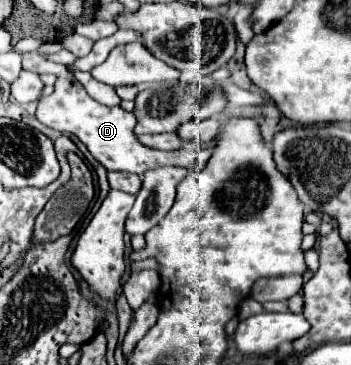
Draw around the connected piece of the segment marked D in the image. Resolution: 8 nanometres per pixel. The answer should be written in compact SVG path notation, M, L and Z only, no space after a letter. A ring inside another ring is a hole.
M25 52L20 54L23 56L24 68L35 71L38 74L57 75L55 81L55 91L47 97L41 97L39 105L37 105L37 113L35 117L51 127L57 129L61 133L73 133L79 137L79 141L89 149L89 153L107 169L107 171L129 171L129 173L137 173L143 175L149 169L161 167L161 165L177 165L177 167L191 167L195 169L197 161L199 161L199 151L155 151L155 149L147 149L145 145L139 145L133 127L135 127L135 115L125 111L121 105L117 107L107 107L97 103L93 97L89 97L89 93L85 91L85 87L73 77L71 71L67 71L65 65L53 63L43 59L36 52ZM43 61L45 68L39 68L39 64Z

